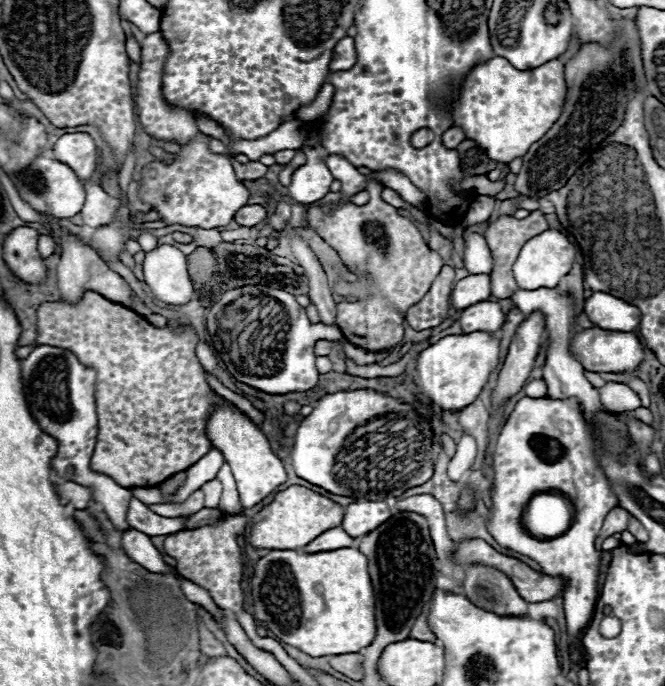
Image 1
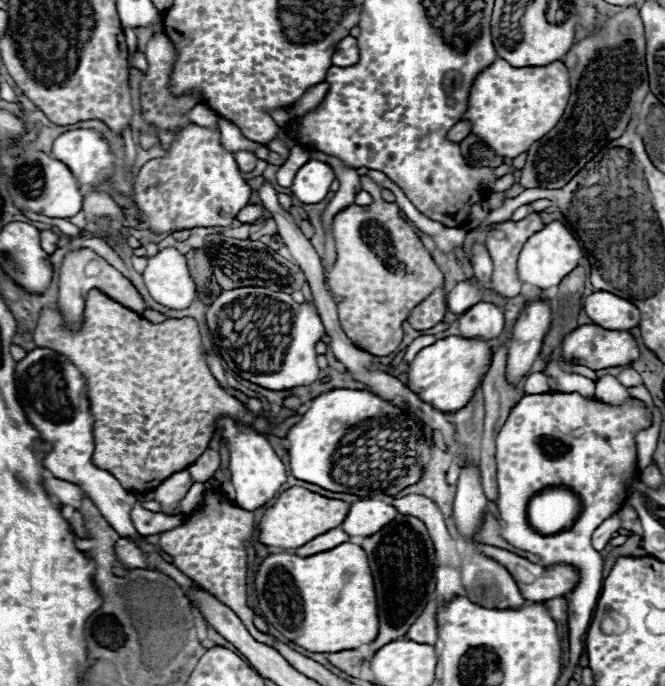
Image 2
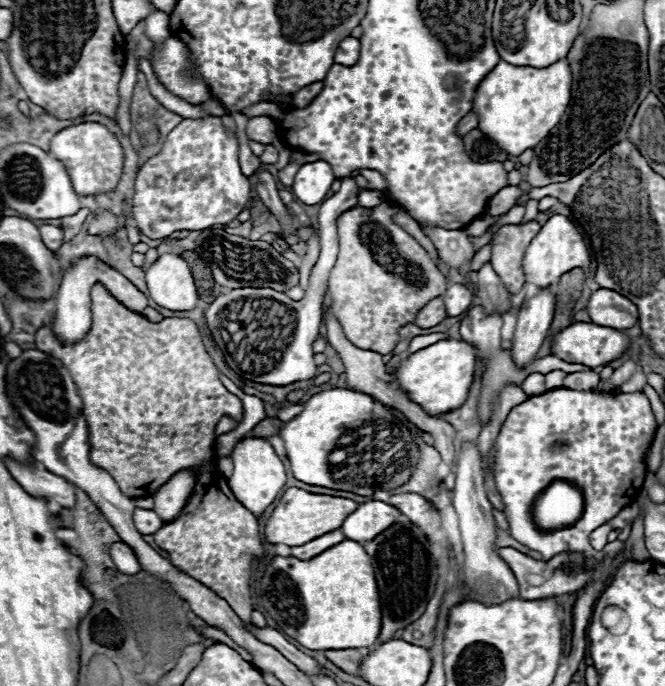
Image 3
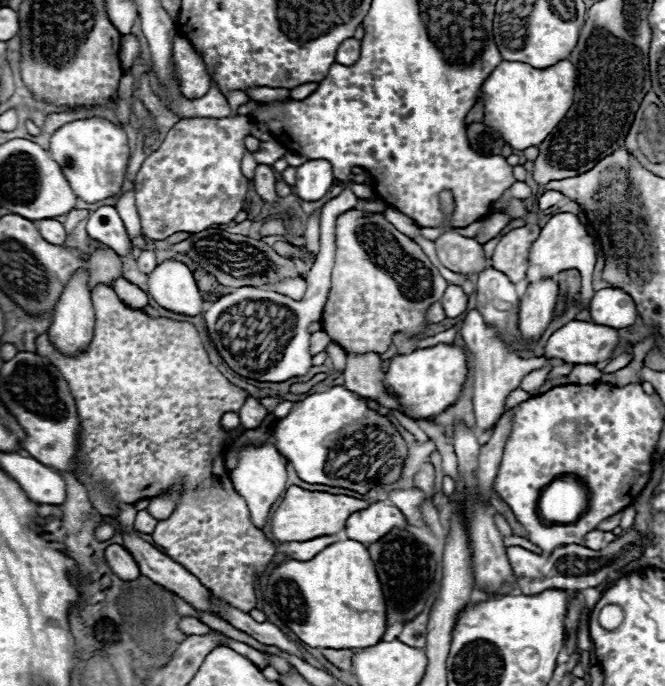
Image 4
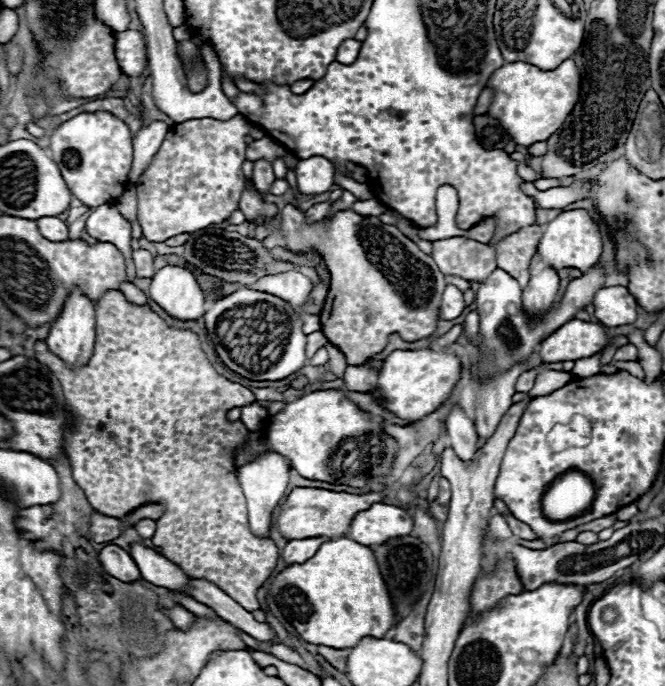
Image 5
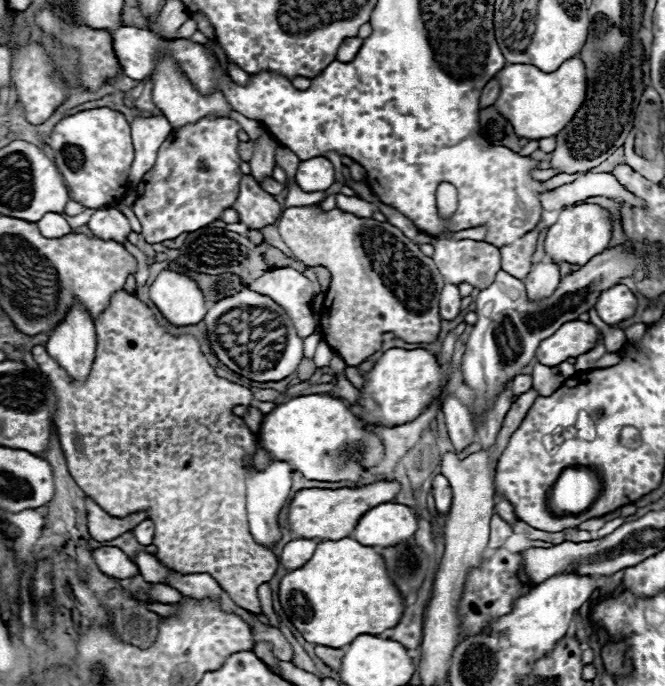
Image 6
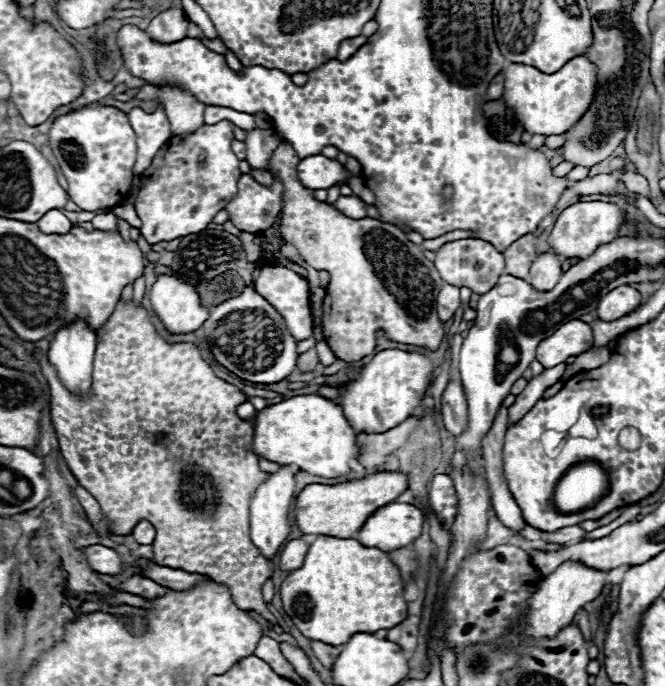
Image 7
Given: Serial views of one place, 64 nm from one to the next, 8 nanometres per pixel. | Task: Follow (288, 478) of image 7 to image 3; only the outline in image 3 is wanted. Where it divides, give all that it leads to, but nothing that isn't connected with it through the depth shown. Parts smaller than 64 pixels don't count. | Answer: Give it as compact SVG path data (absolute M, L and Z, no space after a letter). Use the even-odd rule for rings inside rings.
M246 436L236 442L232 450L232 464L234 464L234 474L228 480L230 490L234 492L236 500L242 502L254 516L260 516L274 502L278 492L286 484L286 470L282 460L276 456L274 448L266 438Z

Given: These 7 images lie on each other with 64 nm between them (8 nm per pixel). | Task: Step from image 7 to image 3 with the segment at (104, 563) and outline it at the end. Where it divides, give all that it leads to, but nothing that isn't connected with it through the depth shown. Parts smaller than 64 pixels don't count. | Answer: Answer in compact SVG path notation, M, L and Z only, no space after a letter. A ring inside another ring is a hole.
M114 542L112 548L110 548L110 554L112 554L112 560L114 560L116 568L124 574L136 574L142 568L134 550L124 542Z

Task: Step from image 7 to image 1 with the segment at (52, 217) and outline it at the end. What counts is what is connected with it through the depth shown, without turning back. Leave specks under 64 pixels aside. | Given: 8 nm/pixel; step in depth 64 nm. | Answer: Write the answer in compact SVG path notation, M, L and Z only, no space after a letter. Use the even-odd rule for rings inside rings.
M40 236L40 242L38 242L38 252L42 258L48 258L54 254L54 248L56 248L56 242L50 238L50 236Z

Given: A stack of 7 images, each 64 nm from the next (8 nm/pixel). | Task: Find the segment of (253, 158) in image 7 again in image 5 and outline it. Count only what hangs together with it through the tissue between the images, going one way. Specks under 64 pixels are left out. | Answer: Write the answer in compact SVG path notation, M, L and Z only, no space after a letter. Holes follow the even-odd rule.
M256 160L254 162L254 176L252 176L252 184L260 194L270 194L272 182L276 180L274 172L272 172L272 164L266 160Z

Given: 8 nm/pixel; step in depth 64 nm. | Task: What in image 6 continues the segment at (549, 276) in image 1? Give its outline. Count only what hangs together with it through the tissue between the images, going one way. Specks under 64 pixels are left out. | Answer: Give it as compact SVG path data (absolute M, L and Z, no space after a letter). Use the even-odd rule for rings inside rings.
M580 204L580 206L568 206L558 216L556 224L548 228L546 240L544 240L544 252L546 256L556 262L568 262L576 266L584 266L588 260L592 260L596 254L604 252L610 242L612 232L612 214L596 204Z

